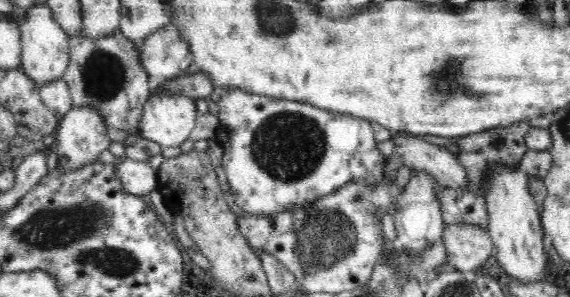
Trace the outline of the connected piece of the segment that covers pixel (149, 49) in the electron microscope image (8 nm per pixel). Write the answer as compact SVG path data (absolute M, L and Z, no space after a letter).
M173 24L136 43L141 65L145 67L152 84L163 82L167 78L179 78L193 64L191 49Z

